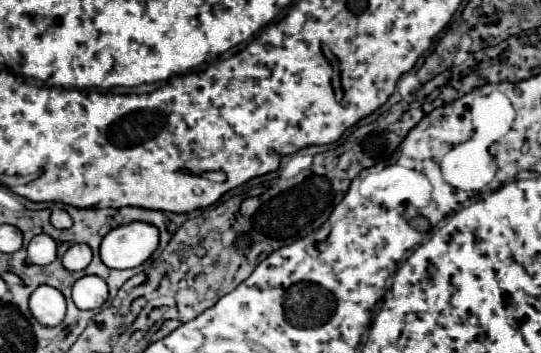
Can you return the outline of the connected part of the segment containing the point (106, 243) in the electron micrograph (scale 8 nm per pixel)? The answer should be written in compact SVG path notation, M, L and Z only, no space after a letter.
M130 222L110 230L100 244L106 266L122 270L144 264L160 244L160 232L148 222Z

